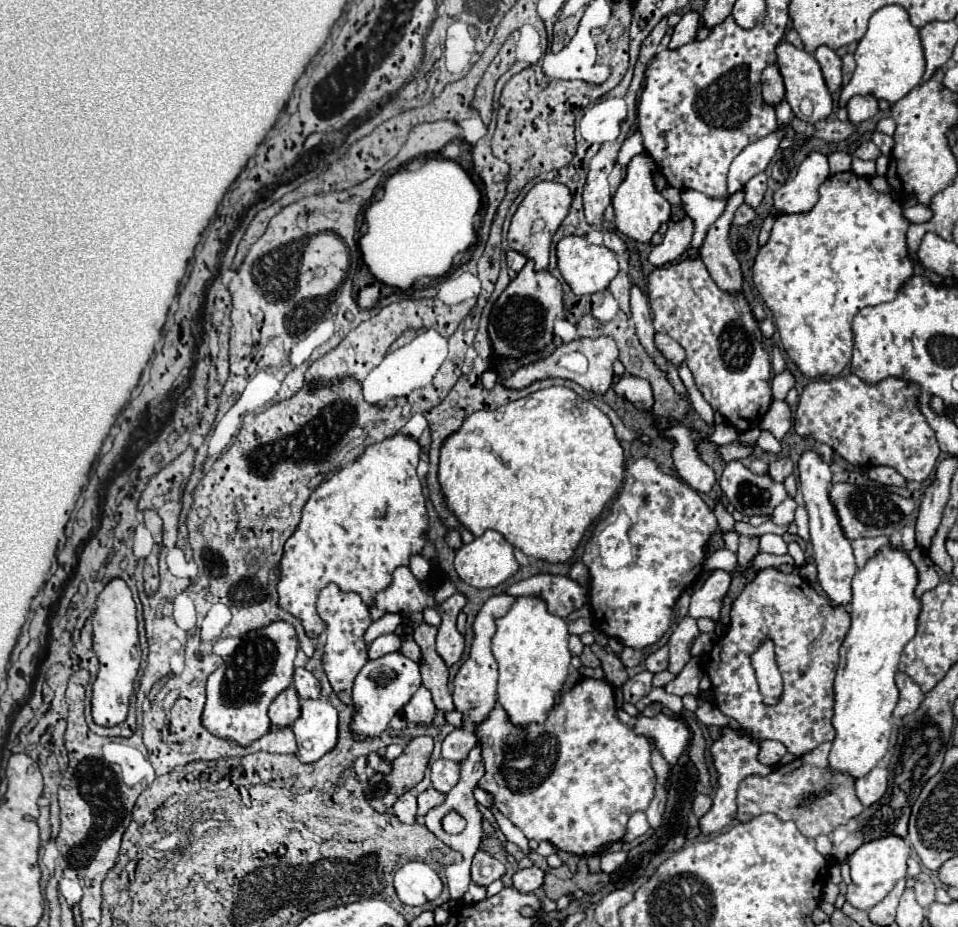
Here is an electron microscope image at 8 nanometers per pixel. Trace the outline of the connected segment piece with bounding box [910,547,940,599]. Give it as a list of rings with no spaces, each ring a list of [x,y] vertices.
[[[920,547],[910,551],[910,561],[918,569],[918,587],[914,589],[914,595],[920,599],[920,595],[934,589],[940,583],[940,579],[938,579],[938,573],[934,571],[932,561],[928,559],[928,555]]]

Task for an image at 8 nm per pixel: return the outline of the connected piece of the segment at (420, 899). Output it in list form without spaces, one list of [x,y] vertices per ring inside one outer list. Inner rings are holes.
[[[422,861],[406,863],[394,875],[394,889],[404,905],[424,905],[434,901],[442,893],[442,887],[438,873]]]

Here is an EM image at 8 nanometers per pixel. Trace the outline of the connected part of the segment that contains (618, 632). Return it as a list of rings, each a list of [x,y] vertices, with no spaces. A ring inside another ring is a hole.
[[[638,459],[636,463],[632,463],[628,469],[626,469],[626,481],[624,481],[624,487],[622,487],[622,493],[614,500],[610,514],[599,520],[592,532],[592,536],[584,547],[584,565],[588,567],[590,571],[590,603],[592,603],[592,609],[594,609],[594,627],[604,631],[608,637],[614,637],[618,641],[622,641],[626,647],[632,647],[632,649],[644,649],[644,647],[650,647],[654,645],[670,627],[670,619],[672,619],[672,611],[674,611],[674,603],[676,599],[682,595],[682,591],[686,591],[692,581],[698,577],[698,573],[702,571],[702,561],[704,561],[704,545],[708,543],[708,539],[716,533],[718,529],[718,521],[716,521],[716,515],[712,513],[712,509],[704,503],[704,499],[700,497],[698,491],[694,491],[688,483],[680,483],[680,479],[672,477],[672,475],[666,475],[658,469],[658,465],[652,461],[652,459]]]

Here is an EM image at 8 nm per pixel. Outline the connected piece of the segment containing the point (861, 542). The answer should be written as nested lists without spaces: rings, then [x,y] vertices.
[[[866,537],[866,539],[856,539],[856,541],[852,541],[856,565],[862,569],[862,567],[866,565],[866,561],[872,559],[886,543],[890,543],[888,537]]]

